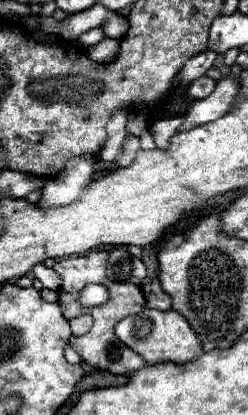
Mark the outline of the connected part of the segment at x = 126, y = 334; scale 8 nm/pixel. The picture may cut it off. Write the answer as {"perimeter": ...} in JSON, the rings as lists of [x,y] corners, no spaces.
{"perimeter":[[[144,309],[138,315],[126,317],[116,325],[116,337],[136,351],[148,365],[172,361],[172,363],[188,363],[196,359],[202,349],[196,331],[190,327],[190,323],[174,309],[170,311],[158,311],[158,309]]]}

